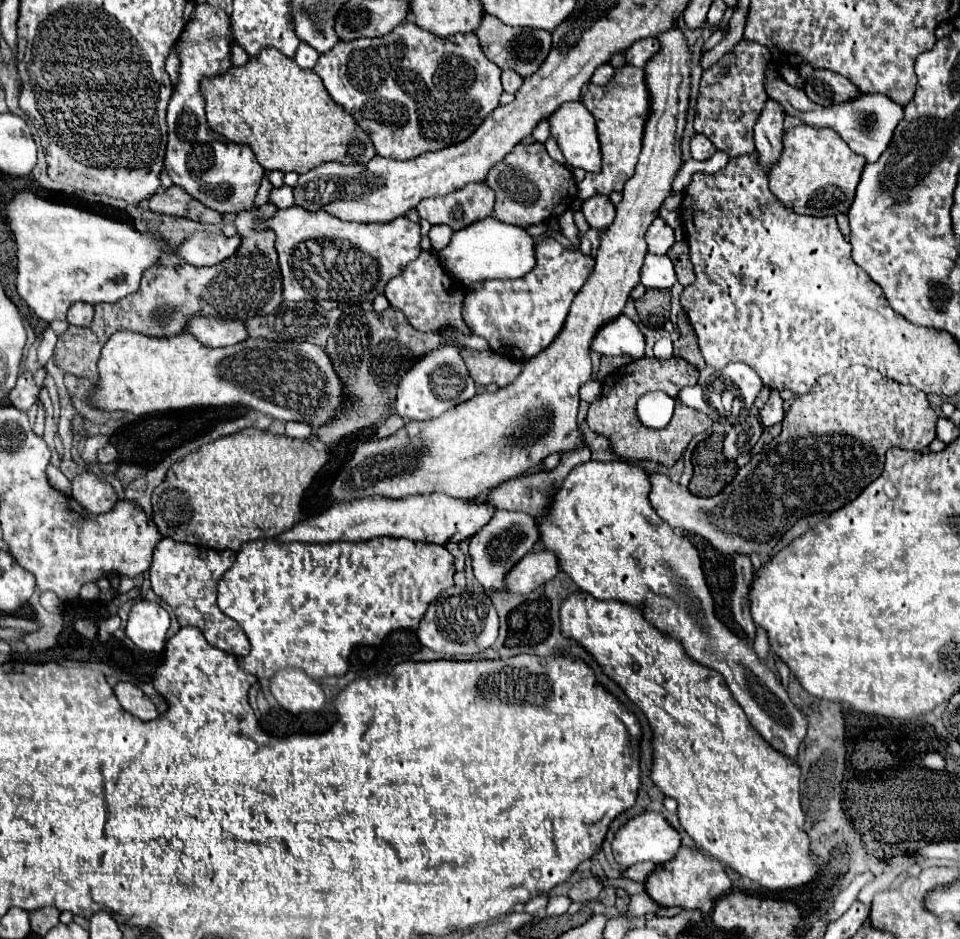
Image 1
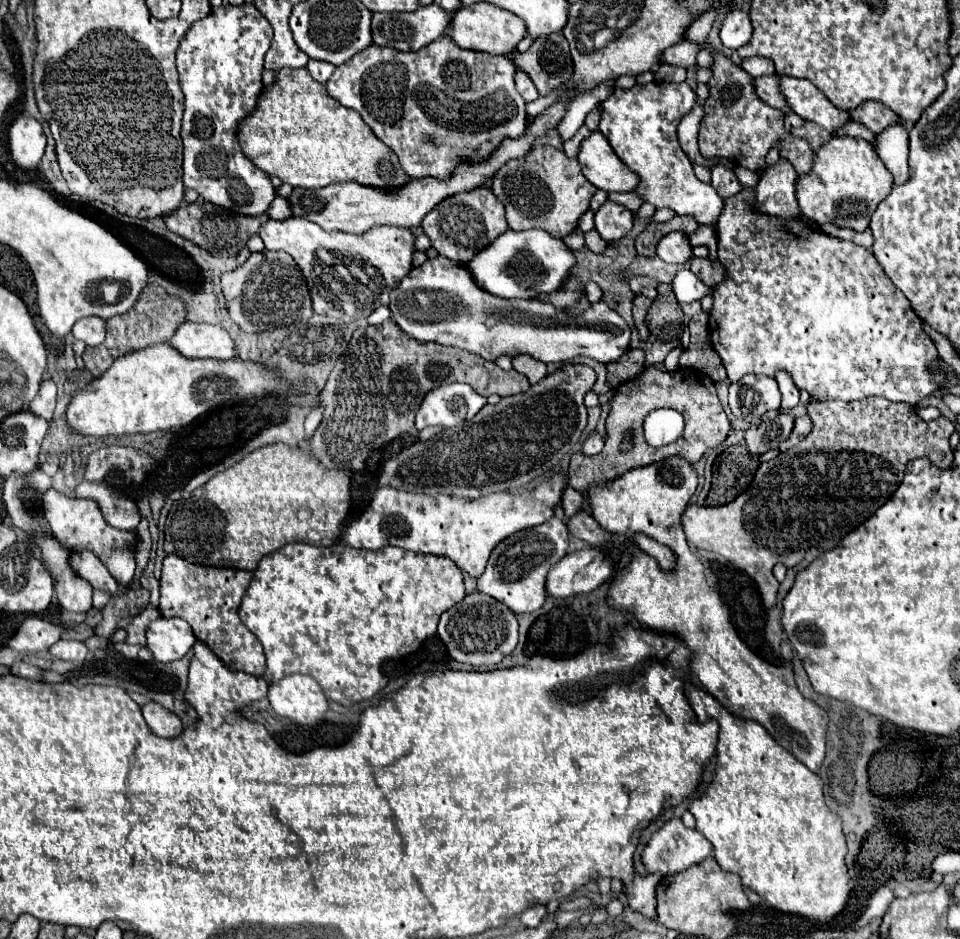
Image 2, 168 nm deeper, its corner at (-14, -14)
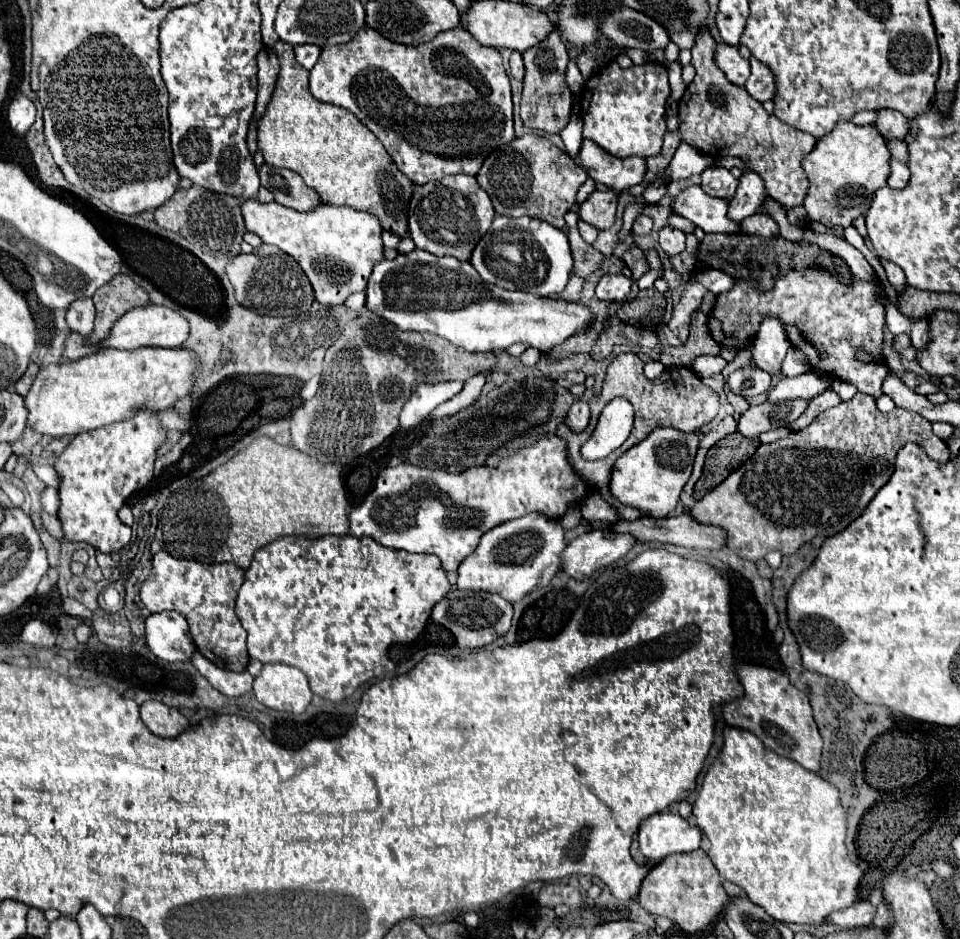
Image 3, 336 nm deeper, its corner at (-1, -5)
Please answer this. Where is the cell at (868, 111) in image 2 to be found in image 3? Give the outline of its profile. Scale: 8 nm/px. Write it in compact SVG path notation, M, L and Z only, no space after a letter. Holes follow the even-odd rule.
M879 109L877 113L881 115L881 121L875 121L875 127L879 129L879 133L883 137L887 137L887 139L905 139L909 123L899 111Z

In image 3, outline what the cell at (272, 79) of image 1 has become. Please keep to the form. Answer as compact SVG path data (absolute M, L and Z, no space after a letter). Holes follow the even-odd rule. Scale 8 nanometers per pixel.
M279 45L277 57L281 63L277 85L265 113L257 119L257 147L263 153L265 163L297 171L309 187L317 189L323 203L367 211L381 221L381 227L385 231L403 237L407 233L407 205L411 199L413 183L397 169L381 141L351 111L317 101L309 93L309 71L295 61L291 45Z

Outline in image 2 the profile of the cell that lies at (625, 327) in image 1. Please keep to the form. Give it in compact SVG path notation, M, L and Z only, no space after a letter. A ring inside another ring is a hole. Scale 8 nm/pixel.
M436 256L432 260L426 260L422 266L412 268L404 280L392 290L390 304L392 320L402 328L404 334L420 340L420 342L438 342L446 346L456 346L460 350L468 350L472 354L478 354L484 360L494 362L500 356L518 356L528 354L544 364L556 364L556 362L568 362L574 356L588 356L598 362L616 362L622 358L626 346L630 344L630 328L628 324L604 302L592 304L584 312L564 312L556 310L550 302L538 302L534 300L506 300L500 296L492 296L490 292L484 292L476 282L472 280L470 270L464 264L452 262L444 256Z

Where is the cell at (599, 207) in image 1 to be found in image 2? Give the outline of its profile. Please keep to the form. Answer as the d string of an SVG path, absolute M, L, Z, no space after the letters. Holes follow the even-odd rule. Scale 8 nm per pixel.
M606 200L594 216L598 234L610 244L624 238L632 230L632 220L634 214L628 208L610 200Z

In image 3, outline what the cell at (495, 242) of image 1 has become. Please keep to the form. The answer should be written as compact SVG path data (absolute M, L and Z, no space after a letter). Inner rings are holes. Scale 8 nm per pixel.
M495 217L495 223L491 227L491 231L477 243L477 247L473 249L473 255L471 255L471 265L475 267L475 271L483 277L483 281L487 283L493 283L493 285L499 285L503 289L519 289L519 291L531 291L539 297L551 297L559 291L563 291L563 287L567 285L567 279L569 279L569 273L573 271L573 257L571 257L571 249L569 249L569 241L567 241L567 235L545 223L545 221L539 221L539 219L529 219L529 217L519 217L519 219L513 219L513 217ZM503 229L509 229L511 233L523 233L523 231L529 232L539 244L541 249L541 261L539 261L539 267L537 263L531 263L527 265L525 259L519 255L515 255L513 259L507 259L505 255L505 237L503 237Z

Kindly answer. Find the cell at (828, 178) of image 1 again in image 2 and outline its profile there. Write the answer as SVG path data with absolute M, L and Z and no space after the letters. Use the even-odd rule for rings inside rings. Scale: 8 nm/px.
M834 136L830 142L816 150L812 170L798 178L796 198L802 214L818 224L836 224L864 232L876 206L892 192L892 174L874 152L872 144L854 136Z

